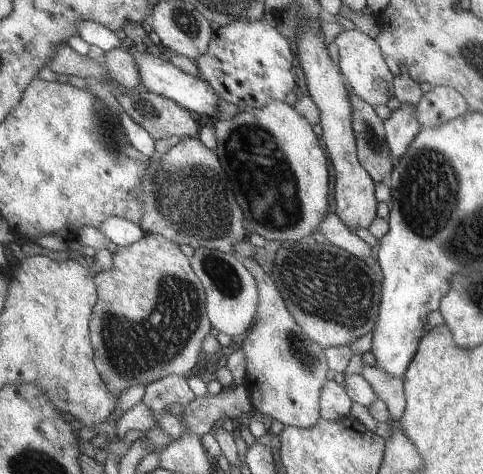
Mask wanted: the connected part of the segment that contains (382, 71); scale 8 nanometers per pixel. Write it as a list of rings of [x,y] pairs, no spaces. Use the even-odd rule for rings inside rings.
[[[344,30],[336,36],[336,45],[340,53],[339,70],[348,79],[350,86],[359,98],[370,103],[372,107],[386,105],[394,96],[394,84],[392,84],[391,70],[388,70],[387,62],[383,58],[379,44],[374,42],[362,31]]]

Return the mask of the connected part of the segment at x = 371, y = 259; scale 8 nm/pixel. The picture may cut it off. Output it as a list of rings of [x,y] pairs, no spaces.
[[[335,213],[326,214],[316,232],[323,234],[327,243],[364,260],[366,265],[370,266],[376,274],[382,276],[382,267],[378,262],[378,250],[380,247],[378,245],[370,247],[356,233],[348,229]]]

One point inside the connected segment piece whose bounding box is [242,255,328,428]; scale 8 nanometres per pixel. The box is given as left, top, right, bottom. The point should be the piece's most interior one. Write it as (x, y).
(285, 369)

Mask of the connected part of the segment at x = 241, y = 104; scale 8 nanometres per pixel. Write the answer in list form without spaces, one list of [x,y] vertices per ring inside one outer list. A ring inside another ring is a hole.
[[[232,21],[216,28],[216,35],[203,57],[194,60],[202,78],[221,100],[234,104],[241,112],[262,109],[273,99],[284,101],[296,86],[292,74],[294,54],[278,30],[262,21]]]

